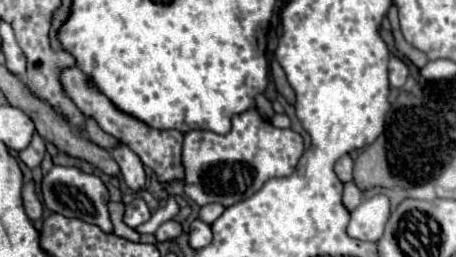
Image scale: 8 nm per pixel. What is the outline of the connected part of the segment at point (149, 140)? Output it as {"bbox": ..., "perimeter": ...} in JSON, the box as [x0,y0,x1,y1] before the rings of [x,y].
{"bbox":[60,68,184,182],"perimeter":[[[62,68],[60,80],[62,80],[62,90],[76,104],[76,108],[86,118],[94,118],[104,132],[116,136],[122,144],[126,144],[130,150],[134,150],[138,154],[138,158],[156,172],[160,182],[182,180],[182,176],[184,176],[184,170],[182,170],[182,164],[180,164],[182,132],[178,132],[178,130],[154,130],[150,126],[146,126],[144,122],[116,110],[116,106],[104,94],[100,94],[96,90],[96,86],[92,82],[88,82],[86,76],[78,68]]]}

